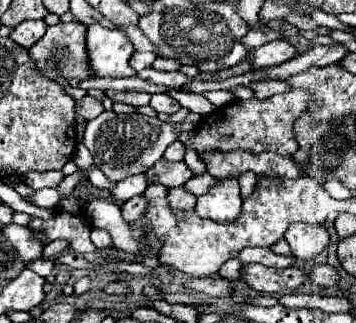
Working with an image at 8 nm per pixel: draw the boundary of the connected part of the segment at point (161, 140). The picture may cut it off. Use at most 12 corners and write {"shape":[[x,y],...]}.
{"shape":[[103,112],[83,144],[121,182],[177,140],[175,124]]}

